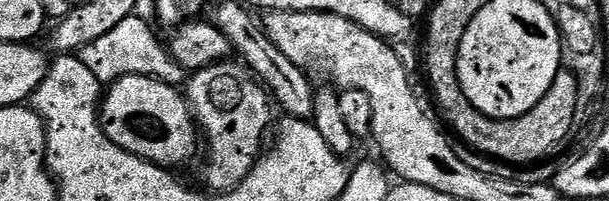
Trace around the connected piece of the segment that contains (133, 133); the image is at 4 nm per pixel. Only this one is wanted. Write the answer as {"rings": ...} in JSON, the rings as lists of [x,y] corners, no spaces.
{"rings":[[[124,76],[111,84],[103,96],[100,126],[106,137],[110,137],[114,145],[126,149],[126,153],[134,153],[165,169],[176,169],[183,159],[190,158],[196,151],[196,139],[198,143],[192,108],[181,88],[150,76]]]}

